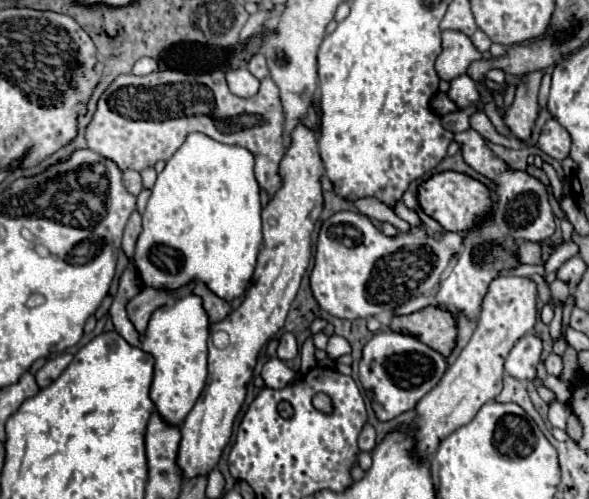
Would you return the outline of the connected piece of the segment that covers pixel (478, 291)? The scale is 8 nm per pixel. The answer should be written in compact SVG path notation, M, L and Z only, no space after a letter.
M466 130L454 136L454 140L462 146L462 154L464 160L480 174L492 178L498 188L494 192L494 212L492 216L472 228L470 232L464 232L464 250L458 256L458 262L452 270L452 274L448 276L448 280L444 280L436 292L436 296L424 298L424 296L414 297L397 307L394 311L397 315L408 315L426 306L444 306L450 312L462 312L470 318L478 318L480 314L480 302L486 294L486 288L490 284L490 280L494 280L498 276L498 270L502 268L516 268L518 262L514 258L516 250L518 250L518 240L530 240L530 242L540 242L548 236L552 236L556 224L554 224L554 216L552 216L552 208L548 204L548 196L546 196L546 188L542 182L538 182L536 178L532 178L526 172L512 172L506 168L506 164L502 160L498 160L490 148L486 146L484 138L476 132L476 130Z

